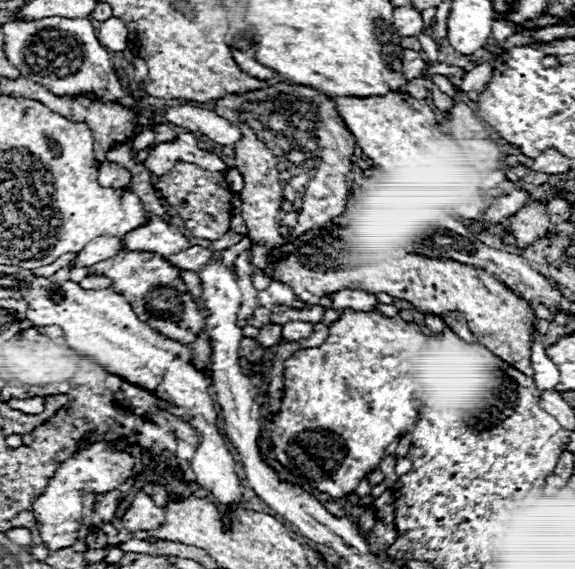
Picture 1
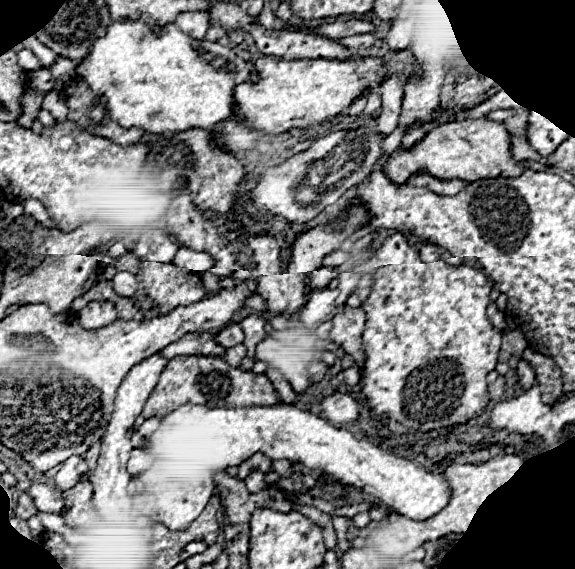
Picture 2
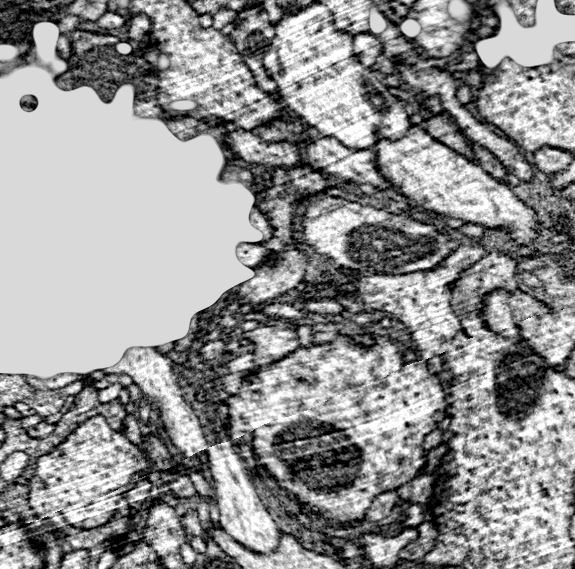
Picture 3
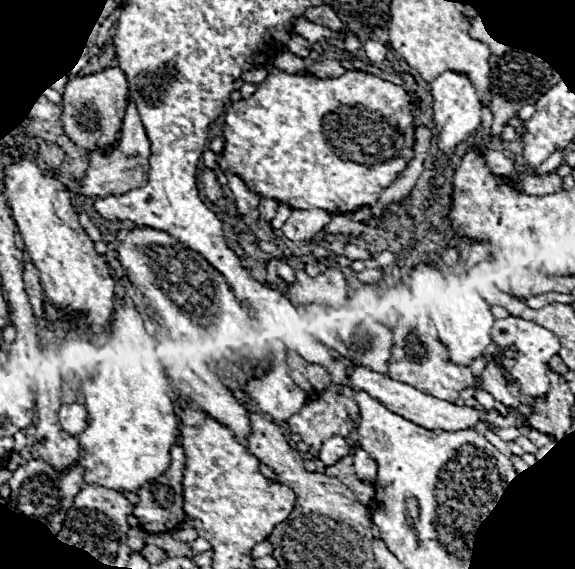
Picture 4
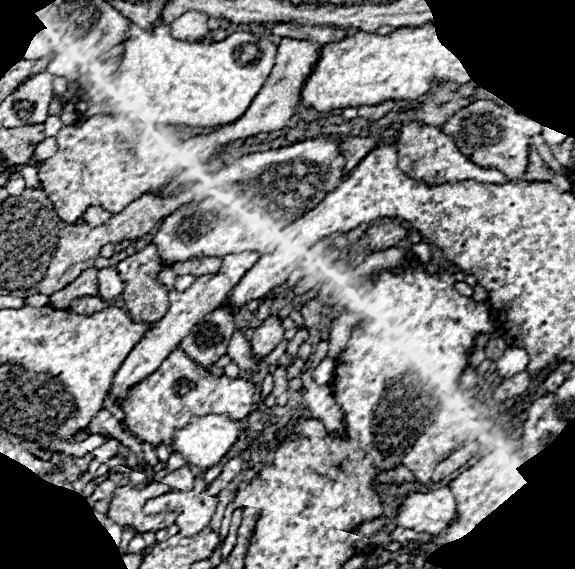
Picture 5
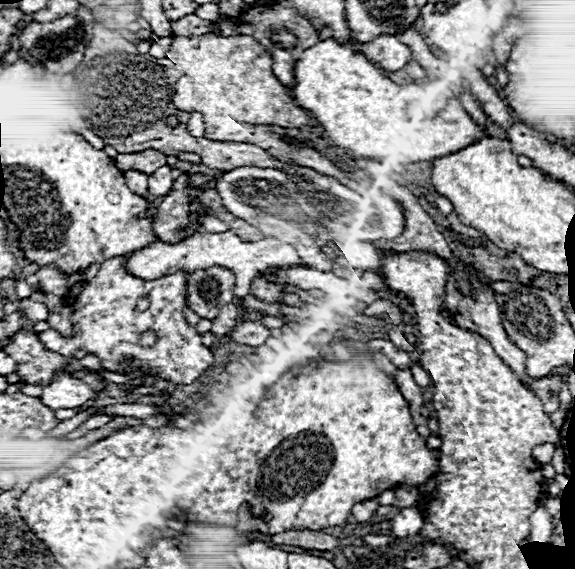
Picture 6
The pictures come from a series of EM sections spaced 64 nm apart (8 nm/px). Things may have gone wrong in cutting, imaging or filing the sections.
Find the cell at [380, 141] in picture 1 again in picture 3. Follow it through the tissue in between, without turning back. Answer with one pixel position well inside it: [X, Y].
[433, 175]

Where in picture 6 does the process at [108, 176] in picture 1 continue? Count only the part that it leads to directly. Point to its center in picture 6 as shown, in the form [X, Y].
[139, 182]

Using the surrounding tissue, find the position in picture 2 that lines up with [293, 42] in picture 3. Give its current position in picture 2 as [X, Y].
[131, 77]

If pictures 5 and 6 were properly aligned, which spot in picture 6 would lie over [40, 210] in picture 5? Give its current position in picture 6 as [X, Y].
[162, 87]

